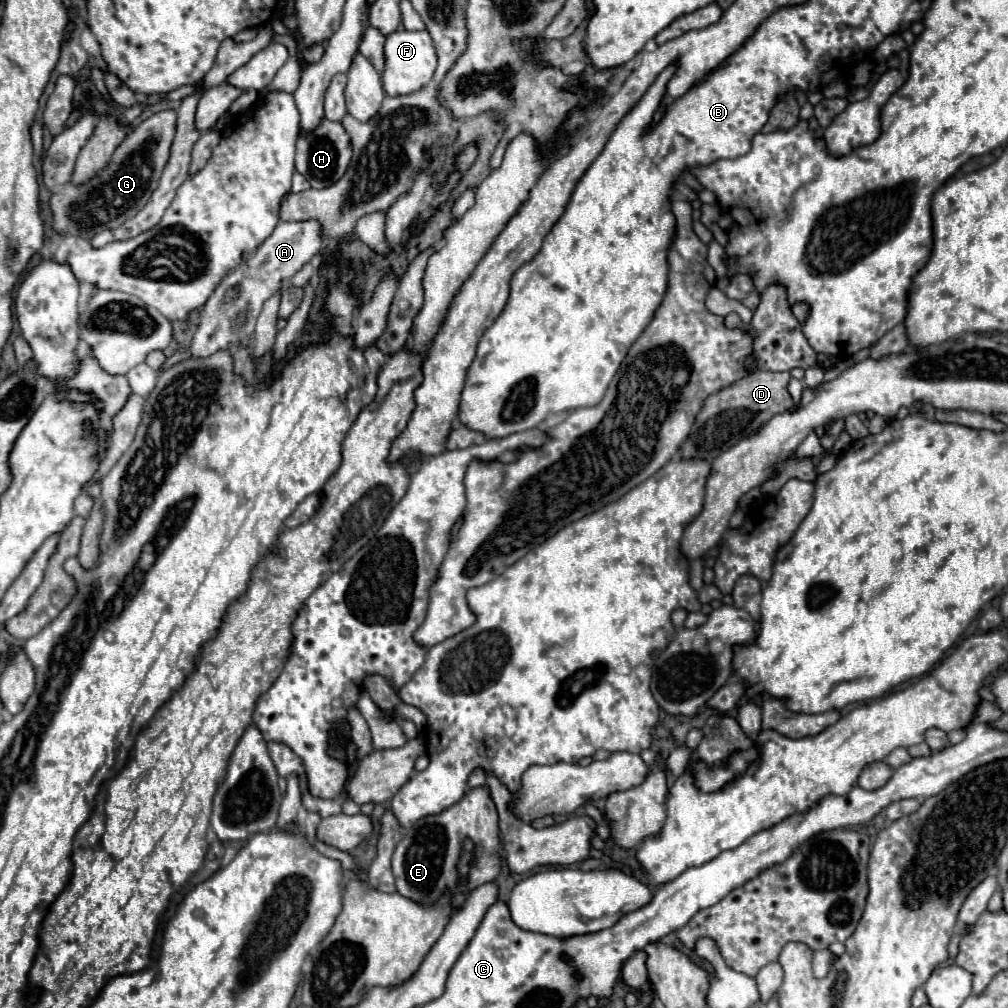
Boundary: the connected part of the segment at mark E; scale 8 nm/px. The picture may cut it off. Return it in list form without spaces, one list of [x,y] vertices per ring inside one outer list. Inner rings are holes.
[[[488,787],[470,789],[458,805],[450,809],[424,817],[412,829],[406,831],[404,839],[398,843],[394,851],[394,877],[396,891],[422,907],[436,905],[444,895],[450,895],[452,911],[458,911],[472,889],[492,883],[500,875],[500,831],[498,831],[498,813],[488,795]],[[470,839],[474,843],[474,853],[470,861],[470,869],[460,877],[458,863],[464,851],[464,841]]]

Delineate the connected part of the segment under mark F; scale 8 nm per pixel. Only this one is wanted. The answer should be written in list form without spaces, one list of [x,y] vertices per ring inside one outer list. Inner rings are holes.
[[[406,29],[394,31],[392,35],[386,37],[384,57],[386,57],[386,65],[382,71],[382,87],[390,97],[410,95],[414,91],[420,91],[430,83],[436,69],[434,45],[426,31],[406,31]]]

